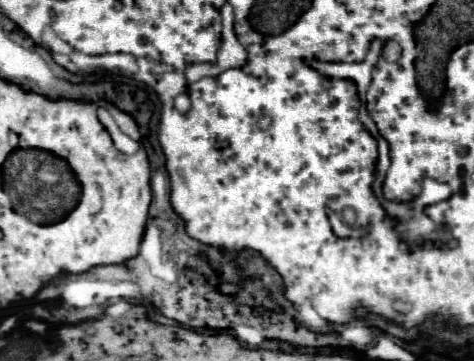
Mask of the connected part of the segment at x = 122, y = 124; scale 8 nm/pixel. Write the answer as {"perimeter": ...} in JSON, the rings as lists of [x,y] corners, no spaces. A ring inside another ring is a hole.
{"perimeter":[[[115,108],[115,118],[117,118],[117,124],[119,124],[119,128],[121,128],[123,134],[131,136],[133,140],[141,140],[139,130],[137,130],[137,124],[135,124],[135,120],[129,114],[125,114],[125,112],[121,112],[121,110]]]}

